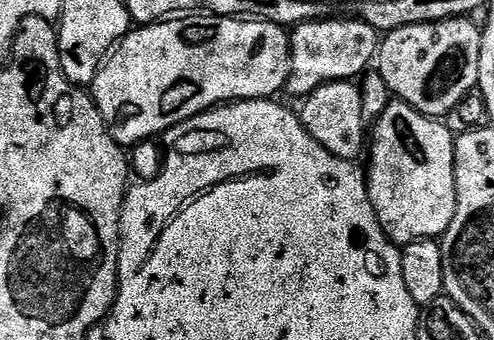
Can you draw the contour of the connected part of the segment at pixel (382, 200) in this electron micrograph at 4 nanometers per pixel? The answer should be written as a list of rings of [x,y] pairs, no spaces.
[[[392,101],[371,128],[368,196],[380,228],[393,243],[439,240],[446,233],[456,212],[455,152],[456,141],[447,122],[424,115],[408,103]]]

